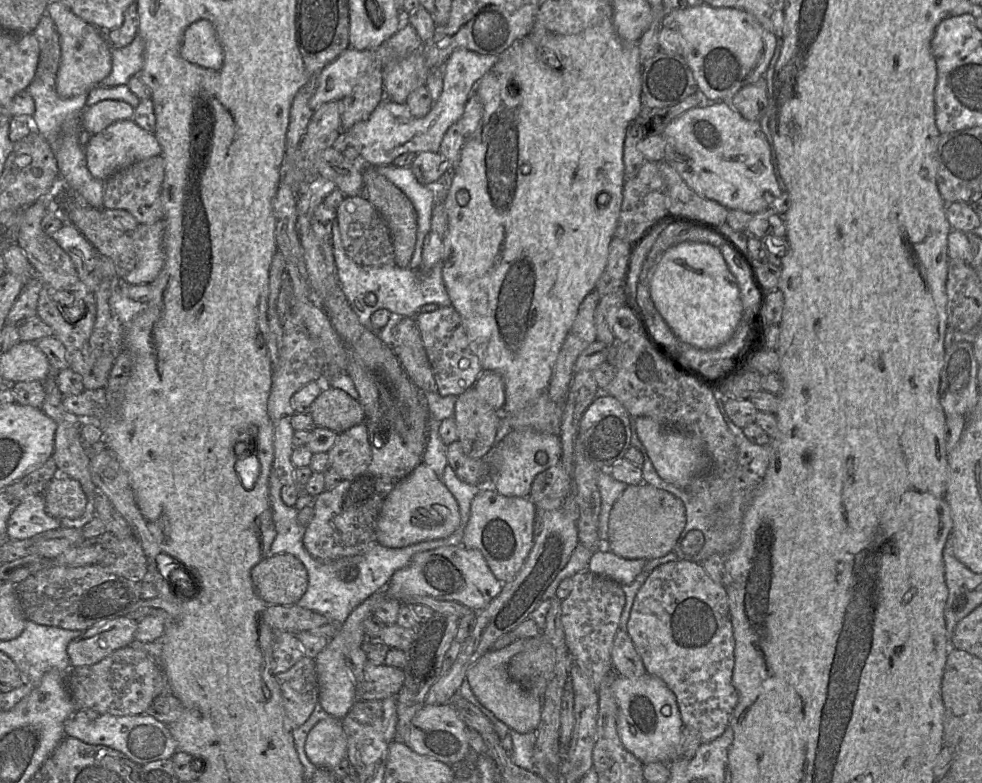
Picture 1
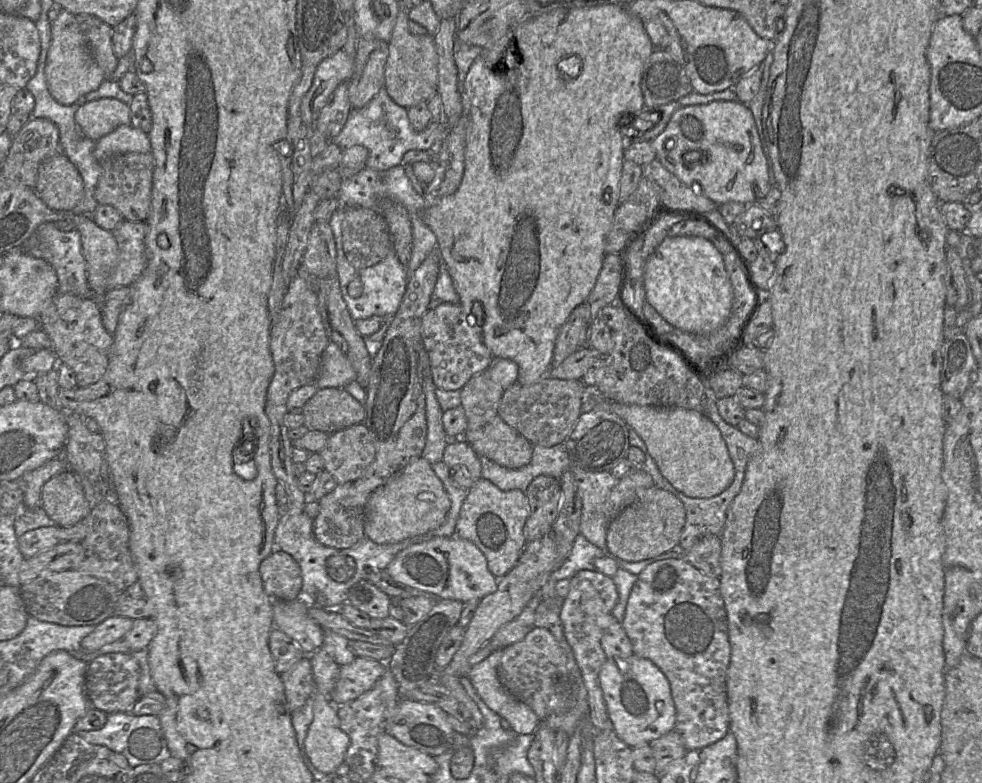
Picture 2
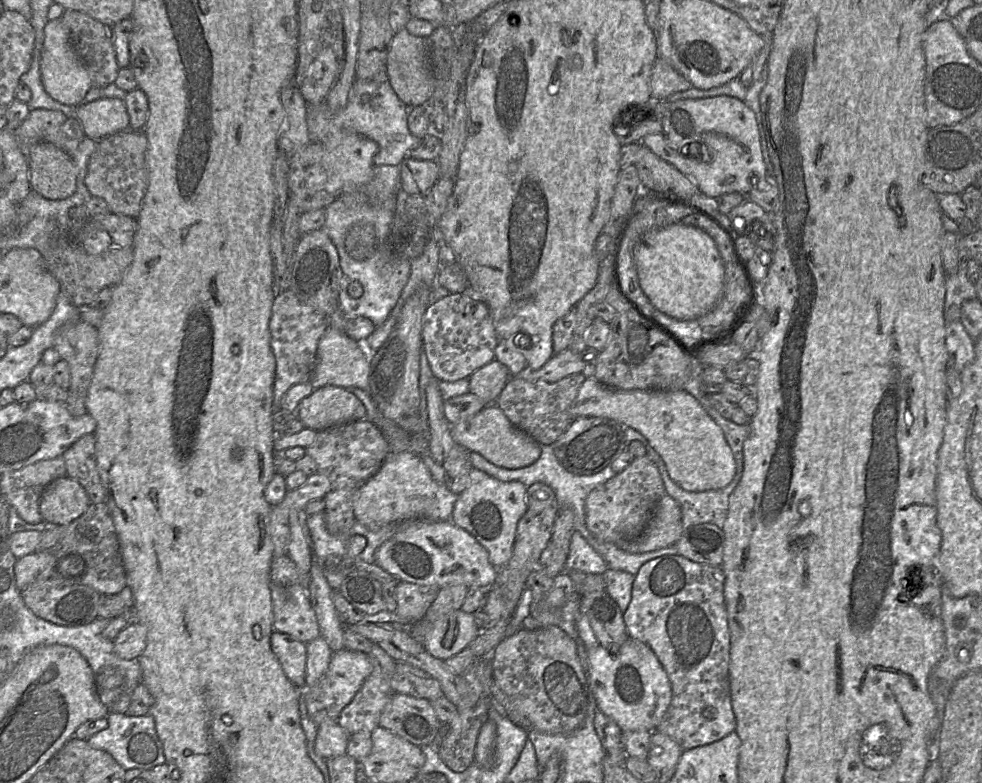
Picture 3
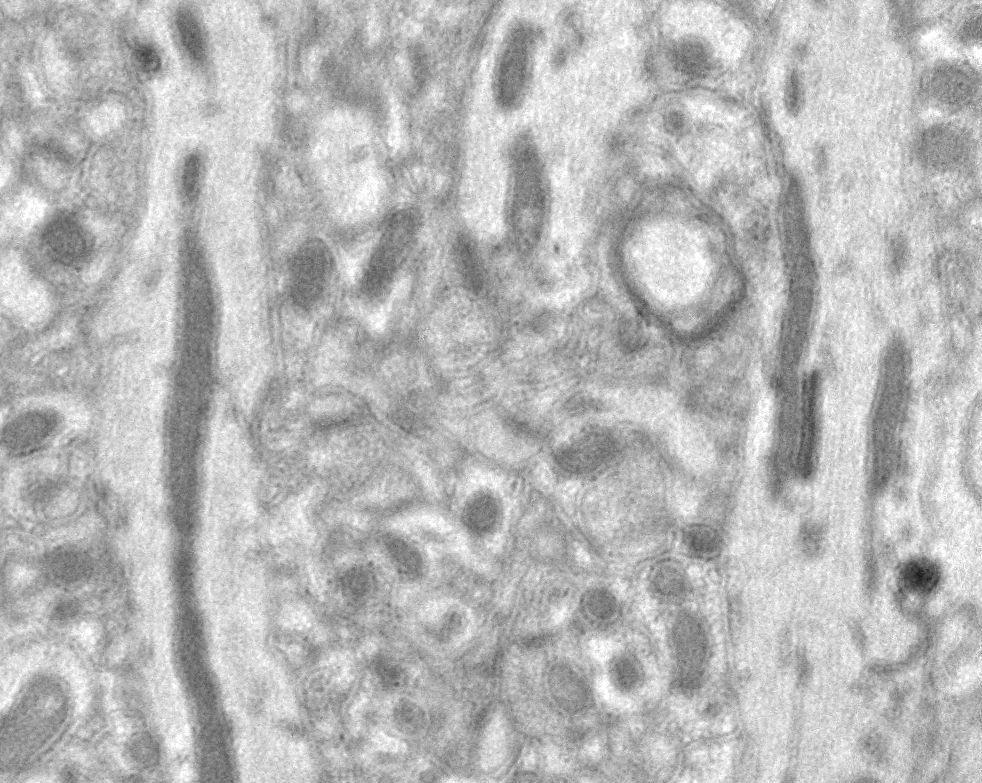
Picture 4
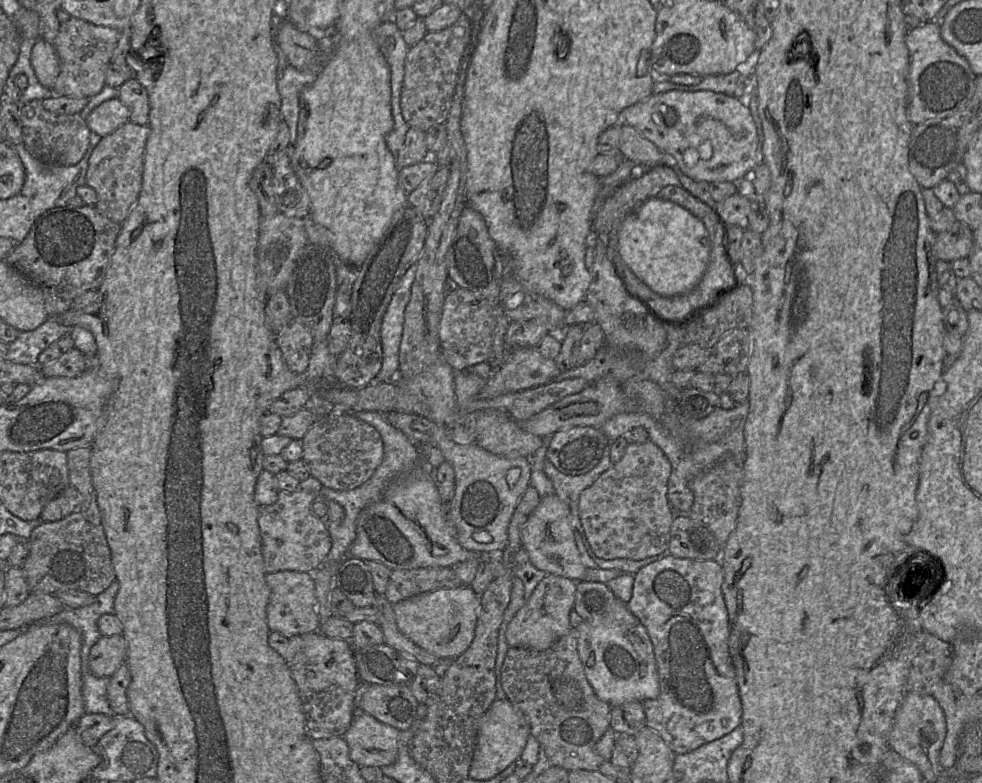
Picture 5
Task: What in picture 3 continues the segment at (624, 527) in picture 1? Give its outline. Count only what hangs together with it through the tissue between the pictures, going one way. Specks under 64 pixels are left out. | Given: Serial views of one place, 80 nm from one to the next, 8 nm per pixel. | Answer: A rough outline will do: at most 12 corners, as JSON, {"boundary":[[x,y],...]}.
{"boundary":[[665,494],[641,535],[622,548],[673,546],[683,531],[679,503]]}

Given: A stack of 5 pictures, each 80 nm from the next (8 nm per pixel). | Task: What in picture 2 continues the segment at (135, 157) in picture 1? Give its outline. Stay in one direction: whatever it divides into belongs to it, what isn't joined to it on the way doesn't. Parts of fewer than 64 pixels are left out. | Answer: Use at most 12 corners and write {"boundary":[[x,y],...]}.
{"boundary":[[122,125],[95,142],[99,163],[150,153],[148,133]]}

